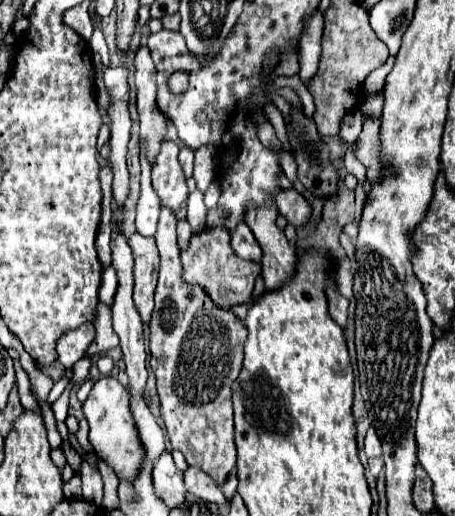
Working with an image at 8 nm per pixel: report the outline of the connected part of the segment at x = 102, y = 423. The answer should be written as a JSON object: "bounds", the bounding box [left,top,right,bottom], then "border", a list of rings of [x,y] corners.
{"bounds":[82,377,142,479],"border":[[[102,377],[94,383],[88,399],[82,403],[84,417],[90,423],[90,443],[98,457],[114,467],[120,479],[134,479],[134,467],[142,459],[142,447],[138,447],[138,435],[134,435],[134,421],[130,419],[128,391],[114,377]]]}

